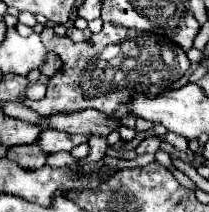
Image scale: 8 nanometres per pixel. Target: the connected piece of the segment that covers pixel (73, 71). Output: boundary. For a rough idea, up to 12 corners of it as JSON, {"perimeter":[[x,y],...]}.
{"perimeter":[[114,23],[84,43],[44,27],[64,63],[44,117],[98,109],[110,117],[132,93],[158,95],[190,67],[156,33]]}

